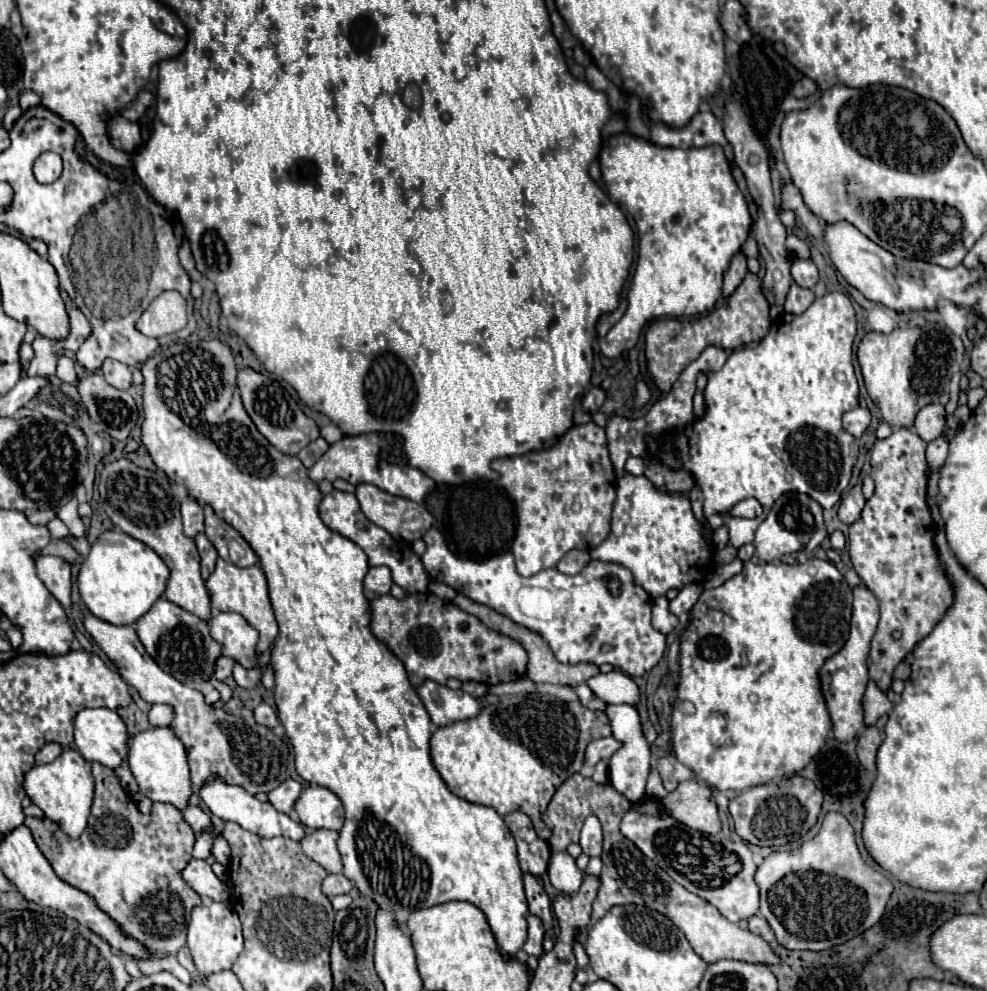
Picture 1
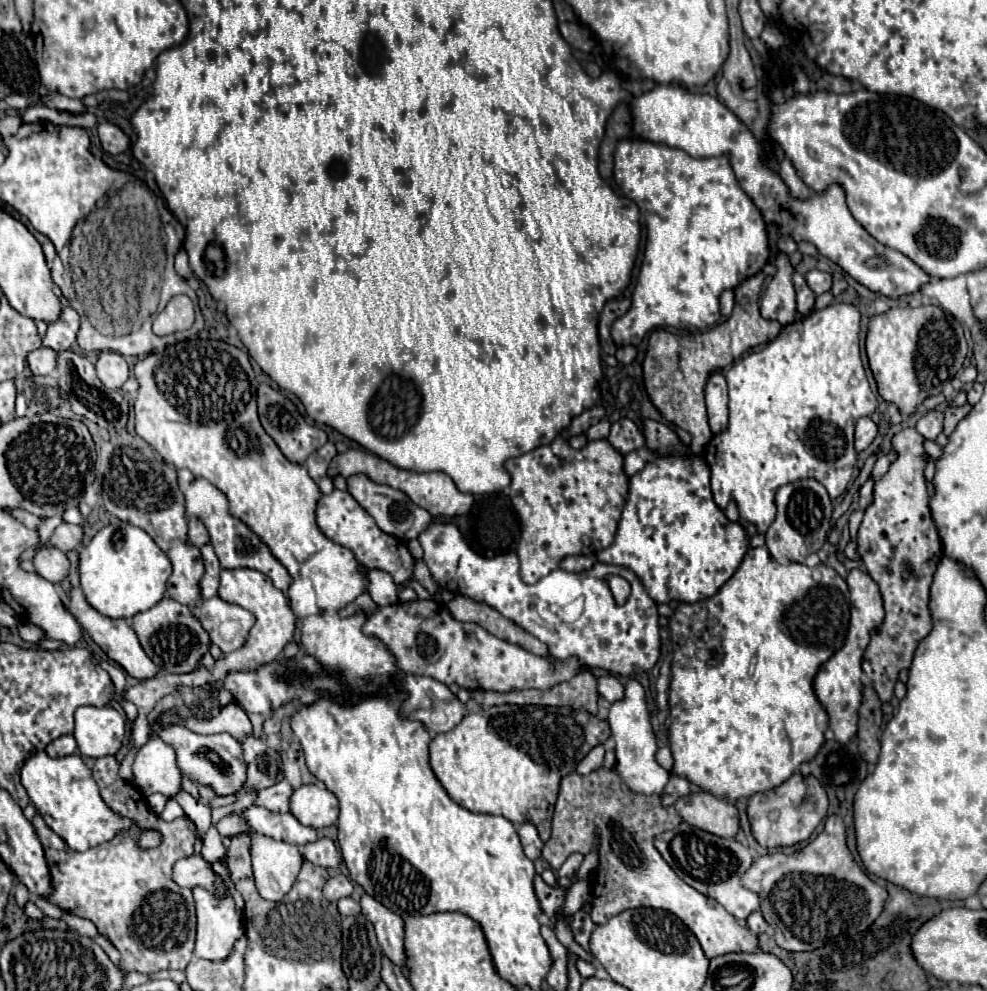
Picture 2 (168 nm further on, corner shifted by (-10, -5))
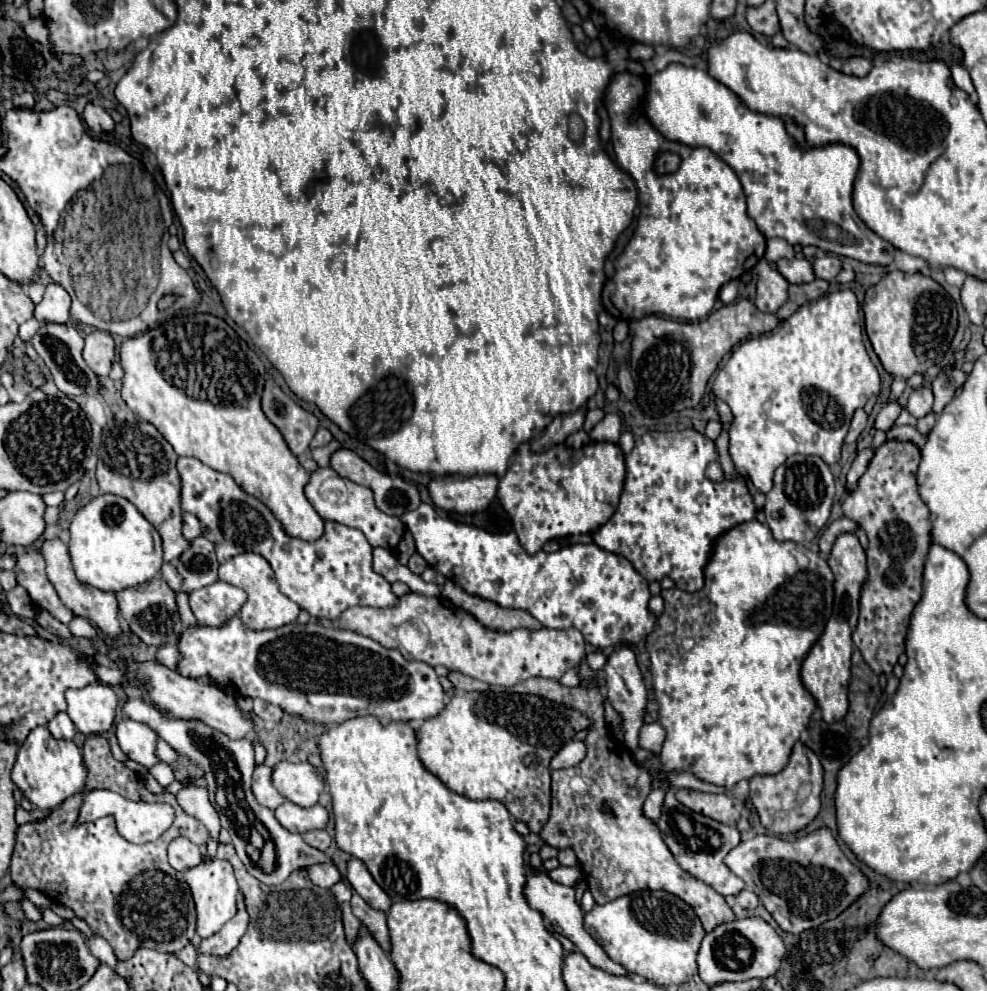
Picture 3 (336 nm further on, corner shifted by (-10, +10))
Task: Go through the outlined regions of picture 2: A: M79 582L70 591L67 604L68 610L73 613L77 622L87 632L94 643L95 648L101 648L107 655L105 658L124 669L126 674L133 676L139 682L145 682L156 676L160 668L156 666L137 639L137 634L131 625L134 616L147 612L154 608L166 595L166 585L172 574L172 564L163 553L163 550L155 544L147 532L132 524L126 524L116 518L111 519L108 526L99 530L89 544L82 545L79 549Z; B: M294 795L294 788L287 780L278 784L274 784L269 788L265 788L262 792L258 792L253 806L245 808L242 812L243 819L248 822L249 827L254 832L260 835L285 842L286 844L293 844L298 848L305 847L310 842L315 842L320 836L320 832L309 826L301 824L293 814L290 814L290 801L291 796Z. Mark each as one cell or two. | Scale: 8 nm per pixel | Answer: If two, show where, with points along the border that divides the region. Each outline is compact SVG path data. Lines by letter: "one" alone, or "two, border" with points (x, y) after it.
A: two, border (78, 584), (86, 599), (101, 613), (108, 617), (127, 618), (130, 620)
B: two, border (254, 804), (263, 805), (271, 811), (289, 812)

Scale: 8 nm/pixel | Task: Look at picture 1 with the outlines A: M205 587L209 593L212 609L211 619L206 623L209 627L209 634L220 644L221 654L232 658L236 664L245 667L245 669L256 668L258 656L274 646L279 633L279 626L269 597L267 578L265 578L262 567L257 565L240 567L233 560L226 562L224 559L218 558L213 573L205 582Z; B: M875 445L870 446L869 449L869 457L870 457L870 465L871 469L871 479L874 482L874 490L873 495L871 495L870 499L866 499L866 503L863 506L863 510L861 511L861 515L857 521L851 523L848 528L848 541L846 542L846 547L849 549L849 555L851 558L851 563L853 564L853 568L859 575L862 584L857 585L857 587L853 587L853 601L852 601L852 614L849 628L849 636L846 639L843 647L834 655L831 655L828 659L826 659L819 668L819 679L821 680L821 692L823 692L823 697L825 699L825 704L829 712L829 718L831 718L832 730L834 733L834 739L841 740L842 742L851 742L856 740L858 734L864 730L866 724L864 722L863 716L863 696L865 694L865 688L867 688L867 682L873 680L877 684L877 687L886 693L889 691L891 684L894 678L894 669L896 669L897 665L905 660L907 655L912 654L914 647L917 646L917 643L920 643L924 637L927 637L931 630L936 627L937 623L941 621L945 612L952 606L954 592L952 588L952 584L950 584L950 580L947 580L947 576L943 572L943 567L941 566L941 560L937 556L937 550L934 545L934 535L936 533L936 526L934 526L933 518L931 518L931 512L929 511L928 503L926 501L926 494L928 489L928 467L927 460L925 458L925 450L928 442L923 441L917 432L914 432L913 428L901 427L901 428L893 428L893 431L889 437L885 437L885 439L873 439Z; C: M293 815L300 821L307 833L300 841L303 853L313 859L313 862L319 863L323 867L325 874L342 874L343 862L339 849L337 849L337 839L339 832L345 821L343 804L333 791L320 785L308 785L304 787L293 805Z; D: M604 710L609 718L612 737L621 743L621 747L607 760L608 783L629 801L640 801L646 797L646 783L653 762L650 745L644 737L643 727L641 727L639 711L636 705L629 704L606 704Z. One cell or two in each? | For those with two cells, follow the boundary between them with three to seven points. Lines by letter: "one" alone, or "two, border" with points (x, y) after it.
A: two, border (212, 612), (237, 612), (257, 632), (255, 652), (258, 655)
B: two, border (862, 584), (877, 599), (879, 608), (876, 630), (868, 650), (867, 674), (870, 679)
C: two, border (307, 831), (316, 828), (328, 828), (337, 832)
D: one

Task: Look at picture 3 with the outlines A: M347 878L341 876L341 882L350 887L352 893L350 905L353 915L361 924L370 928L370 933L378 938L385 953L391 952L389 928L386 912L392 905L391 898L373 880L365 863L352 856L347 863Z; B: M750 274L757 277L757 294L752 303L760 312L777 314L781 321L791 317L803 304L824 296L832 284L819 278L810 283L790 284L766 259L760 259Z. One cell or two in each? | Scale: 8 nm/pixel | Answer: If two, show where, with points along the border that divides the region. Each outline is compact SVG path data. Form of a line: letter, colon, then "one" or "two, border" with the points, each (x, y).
A: two, border (347, 878), (351, 887), (370, 906), (382, 909), (385, 912)
B: two, border (789, 283), (786, 301), (776, 311), (777, 313)

